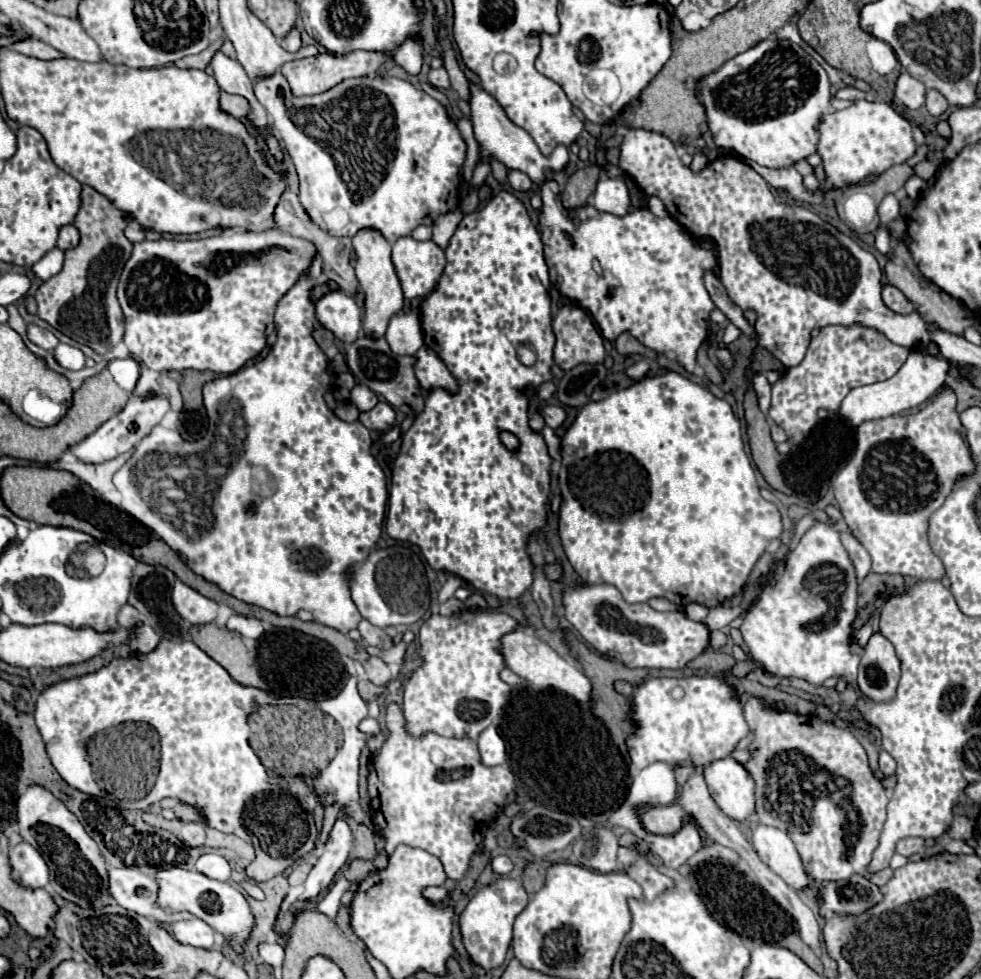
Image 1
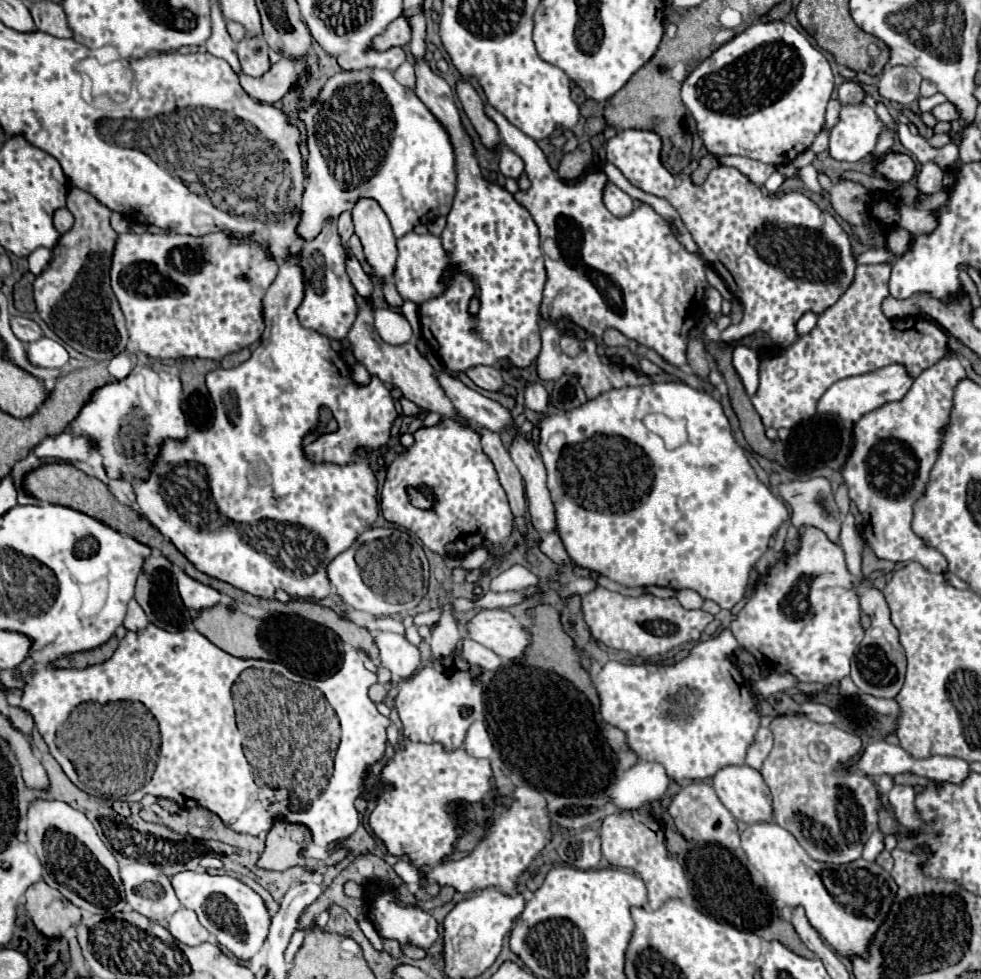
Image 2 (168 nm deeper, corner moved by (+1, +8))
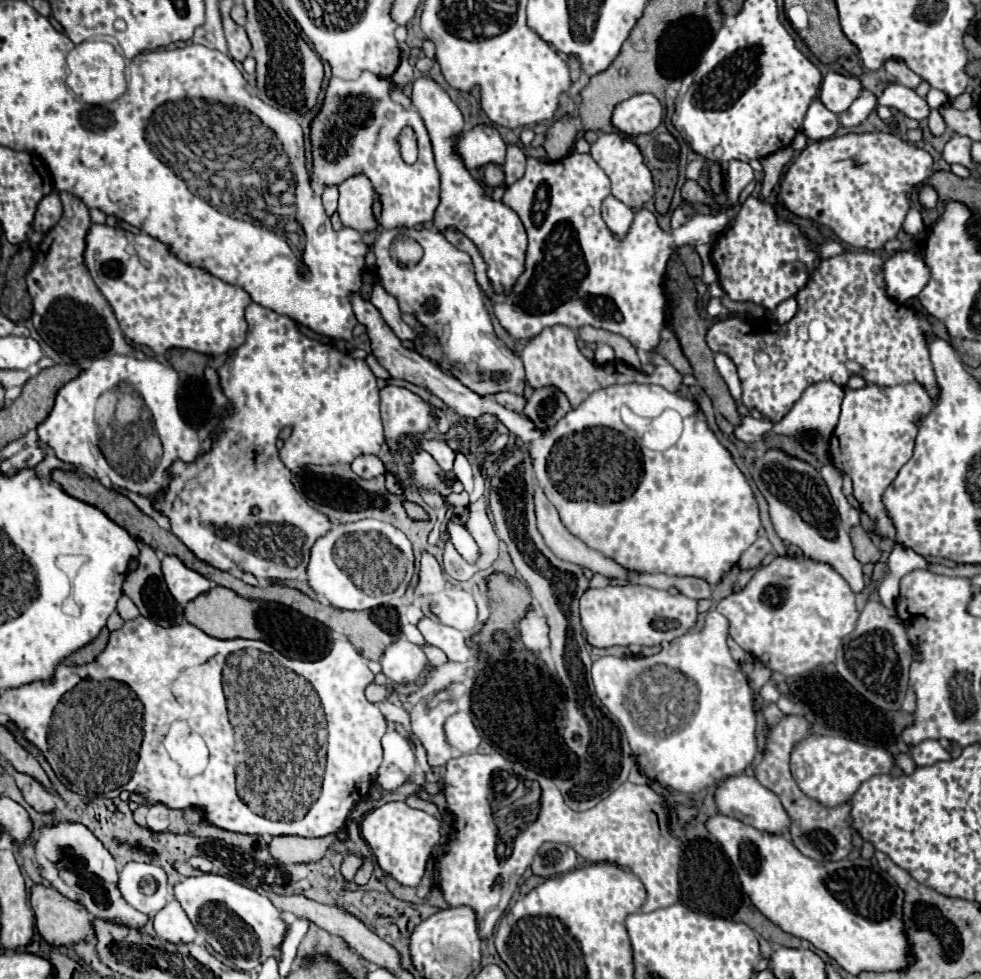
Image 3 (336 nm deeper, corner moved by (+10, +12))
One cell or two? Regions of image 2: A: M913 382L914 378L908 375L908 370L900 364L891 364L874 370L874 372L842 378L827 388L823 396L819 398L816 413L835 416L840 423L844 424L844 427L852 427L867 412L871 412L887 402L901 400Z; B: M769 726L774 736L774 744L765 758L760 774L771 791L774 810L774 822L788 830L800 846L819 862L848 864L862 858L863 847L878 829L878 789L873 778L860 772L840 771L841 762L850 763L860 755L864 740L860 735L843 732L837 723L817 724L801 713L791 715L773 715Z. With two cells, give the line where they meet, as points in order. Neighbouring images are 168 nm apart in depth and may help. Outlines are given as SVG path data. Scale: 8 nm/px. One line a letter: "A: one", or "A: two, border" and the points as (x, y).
A: one
B: one

